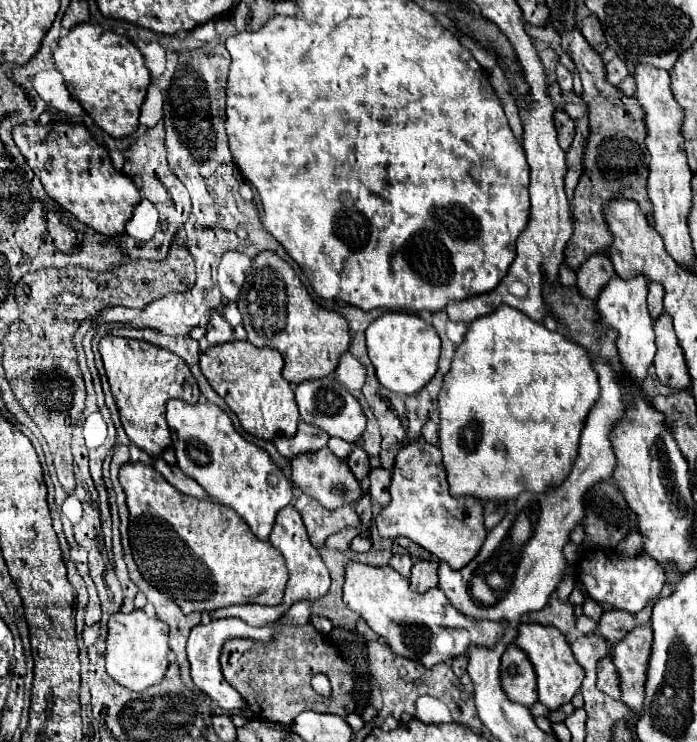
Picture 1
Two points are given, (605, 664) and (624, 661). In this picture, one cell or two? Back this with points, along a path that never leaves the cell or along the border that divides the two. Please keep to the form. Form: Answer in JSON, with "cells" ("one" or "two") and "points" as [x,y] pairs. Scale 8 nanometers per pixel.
{"cells":"two","points":[[610,652],[612,654],[614,666],[617,668],[617,671],[619,672],[620,690],[622,693],[620,700]]}

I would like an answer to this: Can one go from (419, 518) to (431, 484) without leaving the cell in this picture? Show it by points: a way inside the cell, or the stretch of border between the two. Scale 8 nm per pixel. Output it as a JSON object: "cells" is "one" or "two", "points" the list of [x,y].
{"cells":"one","points":[[426,501]]}

